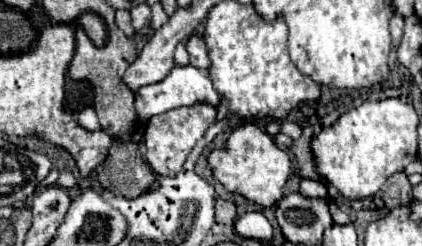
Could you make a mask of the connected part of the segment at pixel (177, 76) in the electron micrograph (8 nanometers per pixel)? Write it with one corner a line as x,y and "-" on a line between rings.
182,66
182,68
174,68
170,72
170,76
166,76
166,80
158,82
158,84
150,84
150,86
144,86
136,92
136,110
138,110
138,118
142,122
150,120
152,116
156,114
162,114
162,112
168,112
172,108
178,108
178,106
194,106
194,104
210,104
210,106
218,106
220,104
220,96
214,92
212,88
212,80
208,76
208,72
200,70
200,68
194,68
194,66

